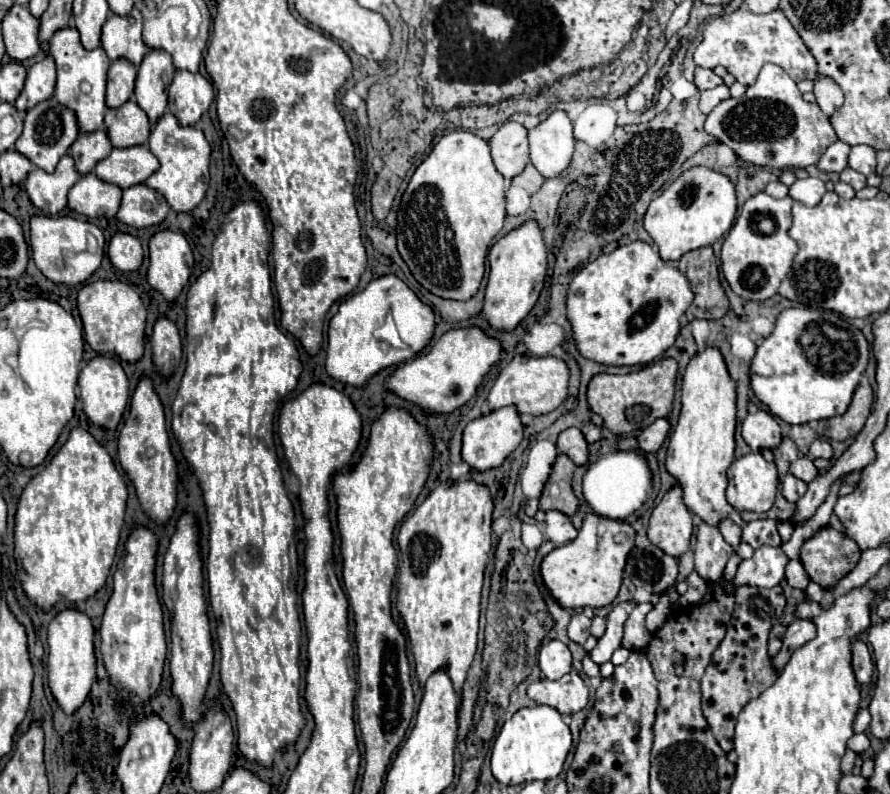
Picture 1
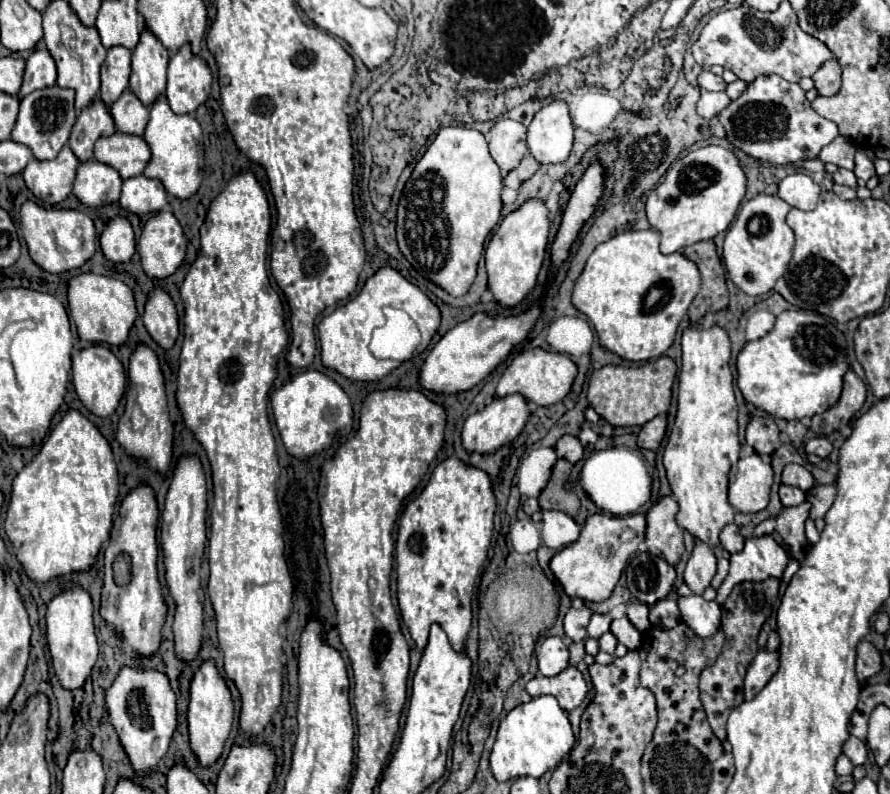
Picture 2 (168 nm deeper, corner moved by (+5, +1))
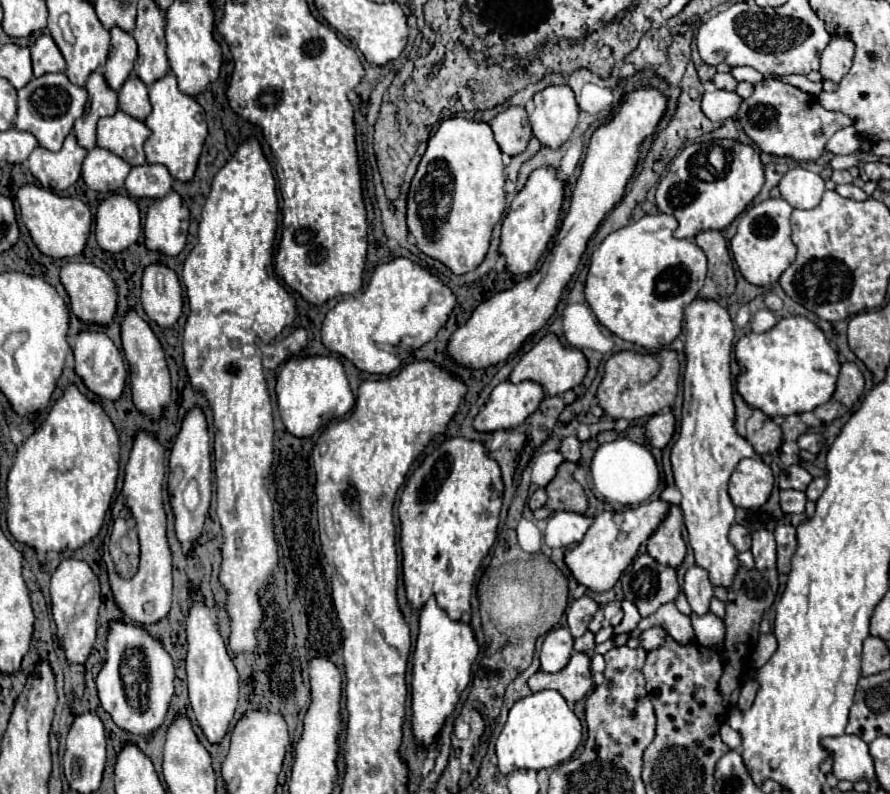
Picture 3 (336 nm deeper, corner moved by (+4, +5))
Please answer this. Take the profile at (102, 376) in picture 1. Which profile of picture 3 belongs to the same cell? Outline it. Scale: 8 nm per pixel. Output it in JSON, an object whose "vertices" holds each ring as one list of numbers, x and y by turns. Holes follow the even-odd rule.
{"vertices":[[90,330,80,332,76,336,74,358,76,358,76,374,84,380,90,392,94,392,100,398,108,398,108,400,120,398,124,384,126,384,126,368,122,362,122,354,118,352,114,342,104,332,90,332]]}

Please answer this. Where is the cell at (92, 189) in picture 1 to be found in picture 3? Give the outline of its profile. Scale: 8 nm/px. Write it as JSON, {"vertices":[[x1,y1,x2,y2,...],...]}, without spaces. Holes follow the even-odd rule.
{"vertices":[[94,146,82,164,82,178,86,180,88,188,108,194,124,186,130,168,132,166,124,158,116,156,110,150]]}

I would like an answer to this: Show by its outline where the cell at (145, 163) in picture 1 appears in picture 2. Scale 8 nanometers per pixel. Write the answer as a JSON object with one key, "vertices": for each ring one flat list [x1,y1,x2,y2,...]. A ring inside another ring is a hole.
{"vertices":[[115,132,113,136,97,140,95,160,115,168,119,176,127,180,143,174,151,160,151,152,141,136,125,136]]}

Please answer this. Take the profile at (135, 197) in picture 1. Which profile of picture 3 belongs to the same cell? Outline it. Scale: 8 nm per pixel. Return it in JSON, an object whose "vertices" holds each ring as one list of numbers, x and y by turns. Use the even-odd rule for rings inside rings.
{"vertices":[[162,164,134,166,126,178,126,188,136,198,162,198,172,190,172,176]]}

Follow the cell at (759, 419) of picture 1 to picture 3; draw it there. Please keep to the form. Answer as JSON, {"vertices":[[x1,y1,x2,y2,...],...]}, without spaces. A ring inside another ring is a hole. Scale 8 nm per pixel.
{"vertices":[[774,420,764,422,764,426,760,430,756,430,748,442,754,446,754,450,758,454,766,454,766,452,774,452,782,446,782,430]]}

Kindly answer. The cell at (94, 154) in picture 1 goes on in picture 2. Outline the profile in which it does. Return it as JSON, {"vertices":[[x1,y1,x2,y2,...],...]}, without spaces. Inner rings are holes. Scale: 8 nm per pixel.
{"vertices":[[97,98,89,108,85,108,71,130,69,148,79,158,79,162,89,162,93,158,93,144,103,138,115,134,113,118,109,116,109,110,101,100]]}

